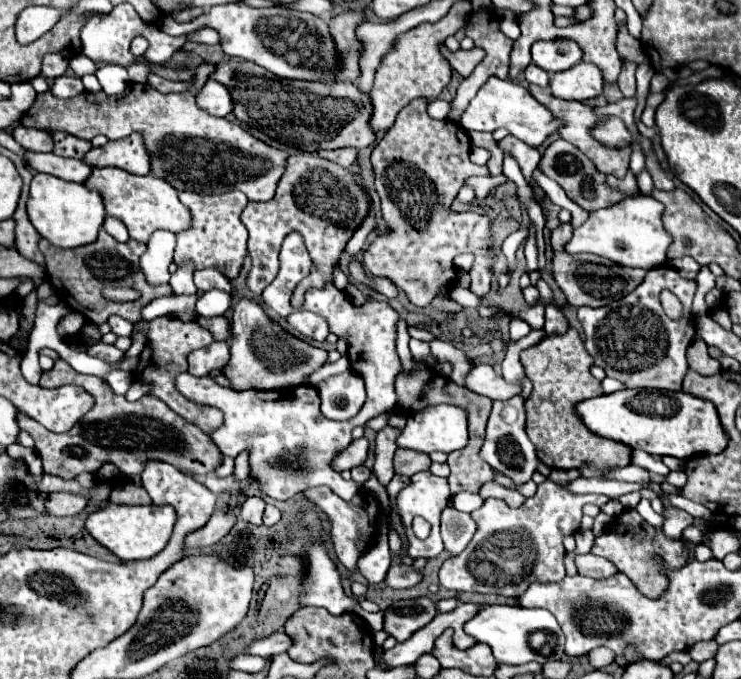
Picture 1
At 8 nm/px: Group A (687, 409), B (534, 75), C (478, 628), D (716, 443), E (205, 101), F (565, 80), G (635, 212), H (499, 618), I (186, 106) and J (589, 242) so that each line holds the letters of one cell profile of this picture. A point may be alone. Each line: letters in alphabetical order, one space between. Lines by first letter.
A D
B
C H
E
F
G J
I

